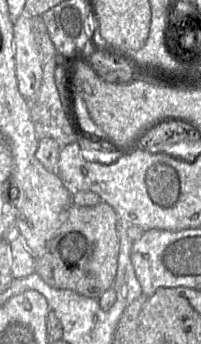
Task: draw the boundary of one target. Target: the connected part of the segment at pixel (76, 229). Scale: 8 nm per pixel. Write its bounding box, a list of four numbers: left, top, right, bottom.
[35,201,119,300]

